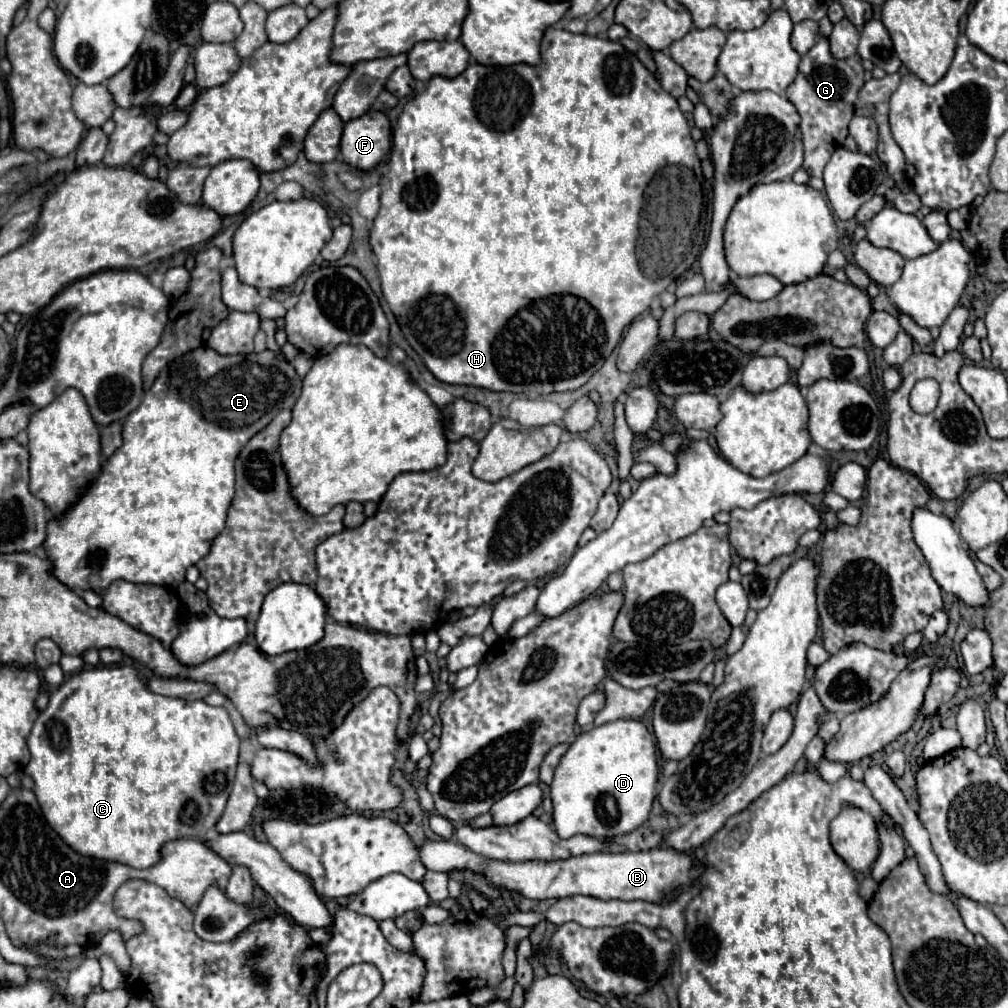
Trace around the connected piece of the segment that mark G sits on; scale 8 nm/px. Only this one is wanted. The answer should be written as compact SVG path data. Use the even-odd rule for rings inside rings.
M821 37L803 57L799 65L799 73L795 81L785 89L789 101L797 107L801 115L801 135L803 135L803 149L805 149L805 163L803 169L813 175L821 177L823 167L827 165L831 153L843 145L847 137L847 125L855 115L855 103L859 99L859 91L865 83L863 79L861 57L853 55L849 59L835 59L829 51L827 37Z

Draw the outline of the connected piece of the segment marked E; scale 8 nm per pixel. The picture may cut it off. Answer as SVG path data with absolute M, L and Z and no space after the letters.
M203 345L193 351L187 351L185 355L177 357L175 361L171 361L157 375L155 383L145 393L141 405L127 417L127 421L123 425L123 445L105 461L101 475L89 485L89 489L85 491L85 495L81 497L81 501L77 505L73 505L63 517L57 517L49 523L49 529L47 529L49 537L45 539L43 547L47 551L47 557L53 563L53 575L71 589L87 589L89 575L93 575L93 573L99 575L101 587L107 587L117 579L125 579L131 583L153 583L153 585L165 585L165 587L181 585L185 581L187 567L195 565L199 559L203 559L209 553L213 539L225 527L227 509L235 495L235 459L239 457L239 453L243 451L247 441L255 433L263 431L281 409L291 409L295 405L295 401L299 399L301 387L303 387L303 379L297 375L291 361L275 357L275 353L269 349L265 349L261 353L249 353L249 355L219 355L219 353L215 353L215 349Z

